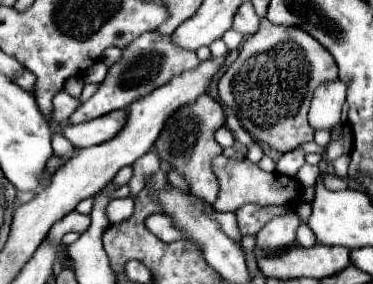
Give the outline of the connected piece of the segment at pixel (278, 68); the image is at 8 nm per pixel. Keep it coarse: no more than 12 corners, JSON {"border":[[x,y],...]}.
{"border":[[264,18],[220,100],[278,152],[312,142],[310,98],[338,78],[322,44]]}

